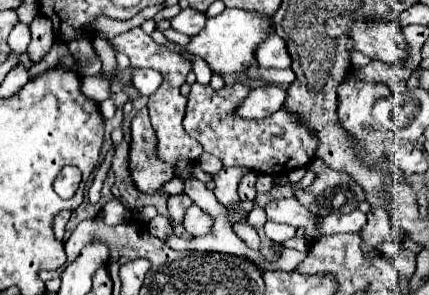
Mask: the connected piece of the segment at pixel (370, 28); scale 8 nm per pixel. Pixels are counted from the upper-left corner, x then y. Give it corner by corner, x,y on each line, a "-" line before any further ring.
357,20
351,28
353,48
367,54
371,60
381,60
387,64
407,62
407,42
397,22
373,22

